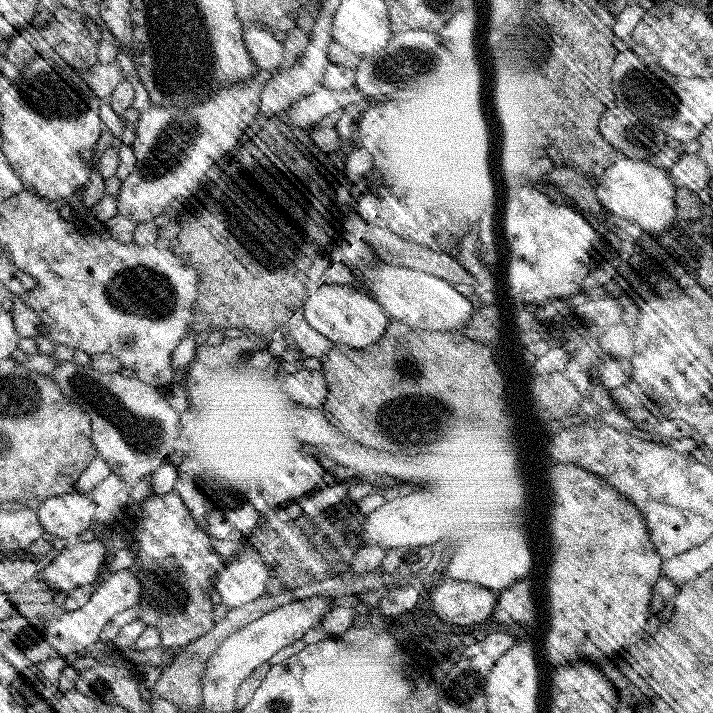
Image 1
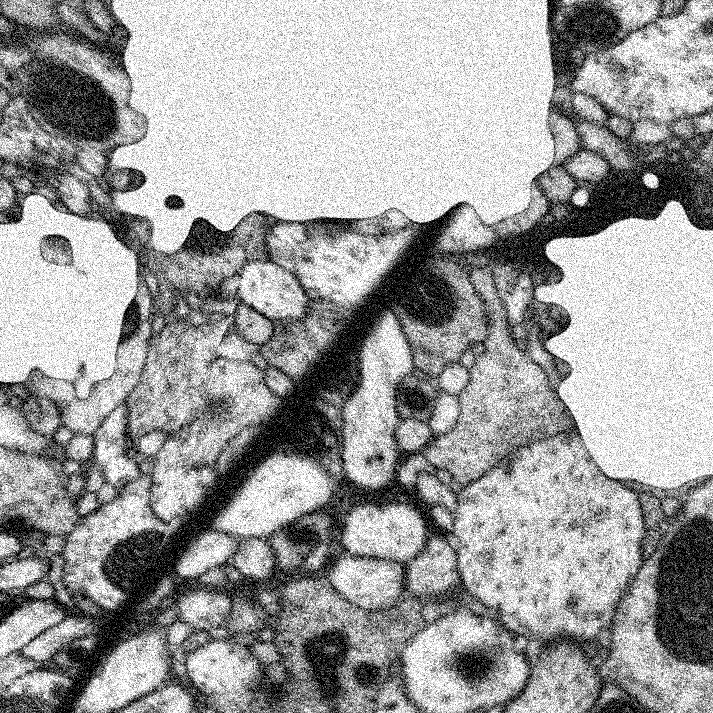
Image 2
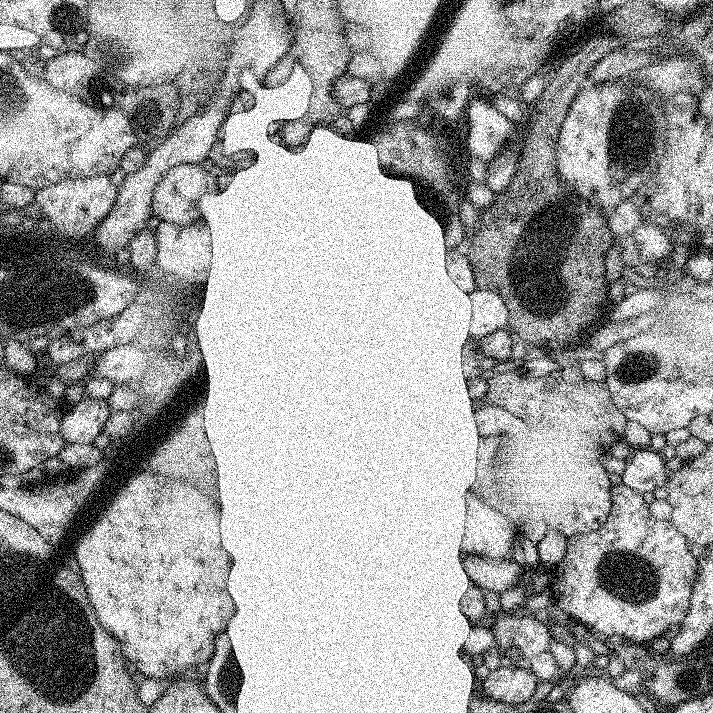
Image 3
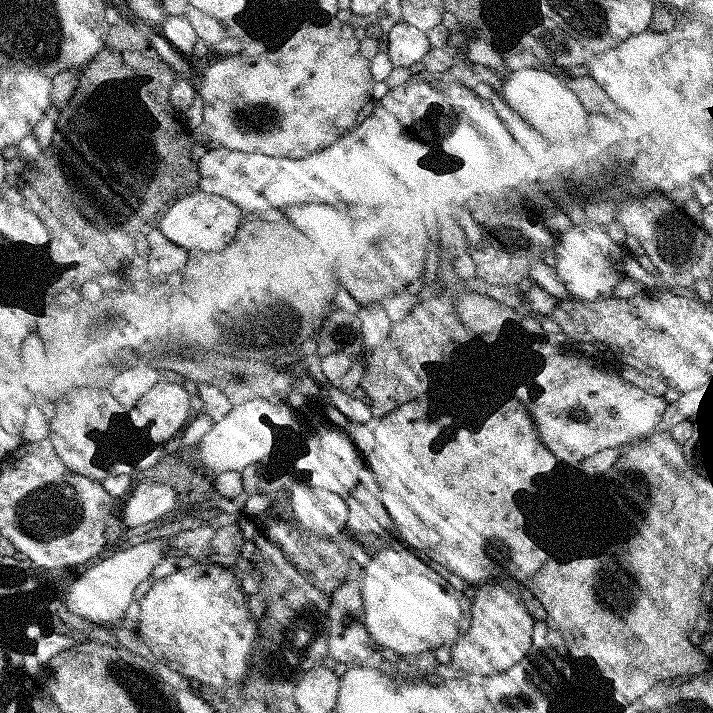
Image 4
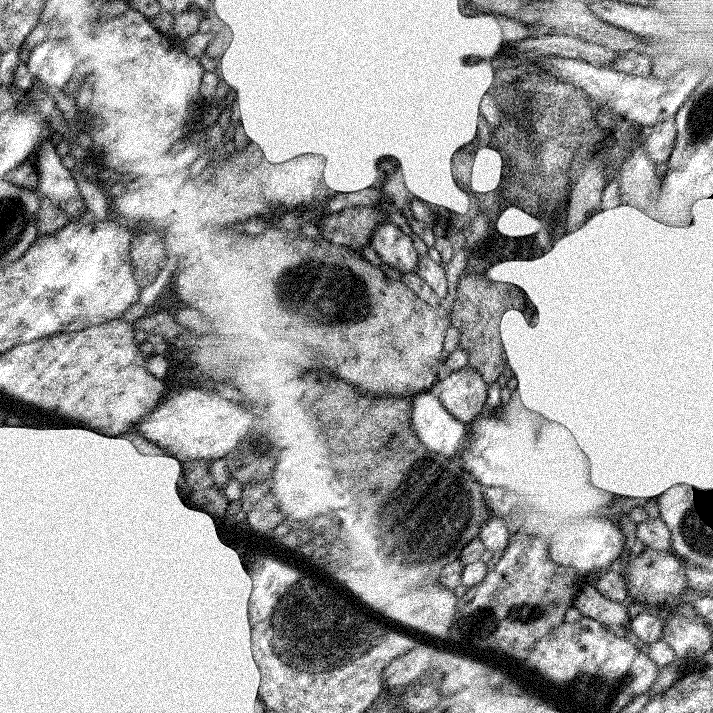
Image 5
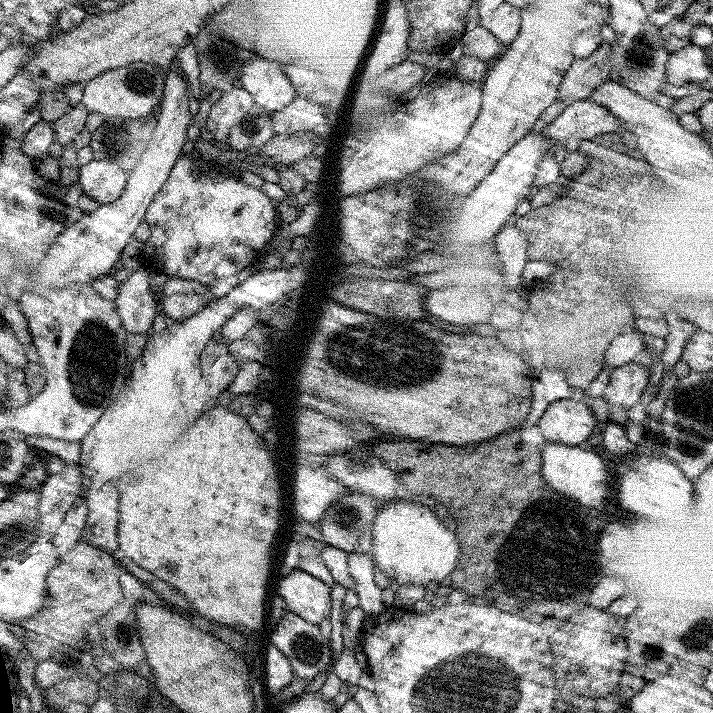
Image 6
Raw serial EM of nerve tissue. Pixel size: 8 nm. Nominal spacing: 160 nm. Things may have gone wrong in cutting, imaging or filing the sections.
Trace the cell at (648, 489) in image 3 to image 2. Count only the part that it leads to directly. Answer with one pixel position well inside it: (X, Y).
(110, 451)

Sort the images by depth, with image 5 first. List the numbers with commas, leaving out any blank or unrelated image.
5, 6, 1, 4, 2, 3

